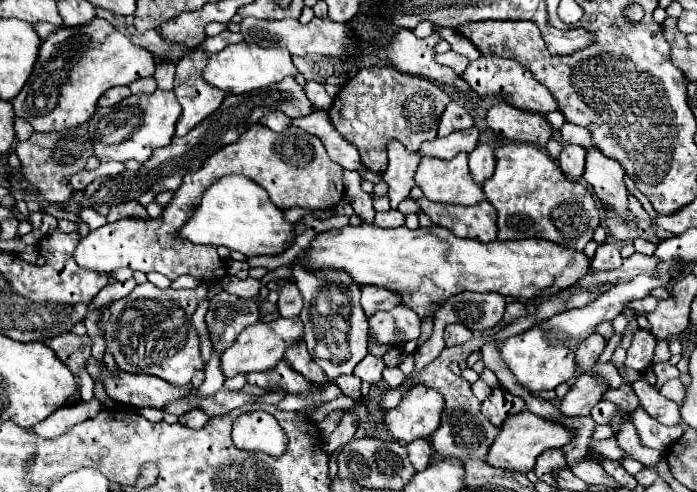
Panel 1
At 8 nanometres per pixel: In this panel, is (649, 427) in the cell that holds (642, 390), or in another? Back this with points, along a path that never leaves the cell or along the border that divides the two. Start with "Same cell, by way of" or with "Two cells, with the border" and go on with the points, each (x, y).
Two cells, with the border (640, 405), (643, 406), (643, 410), (649, 416), (652, 416), (665, 426), (673, 427), (683, 424)

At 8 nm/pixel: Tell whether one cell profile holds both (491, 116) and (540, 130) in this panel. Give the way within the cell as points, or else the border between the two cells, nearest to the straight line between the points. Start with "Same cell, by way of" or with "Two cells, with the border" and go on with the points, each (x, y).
Same cell, by way of (530, 120)

